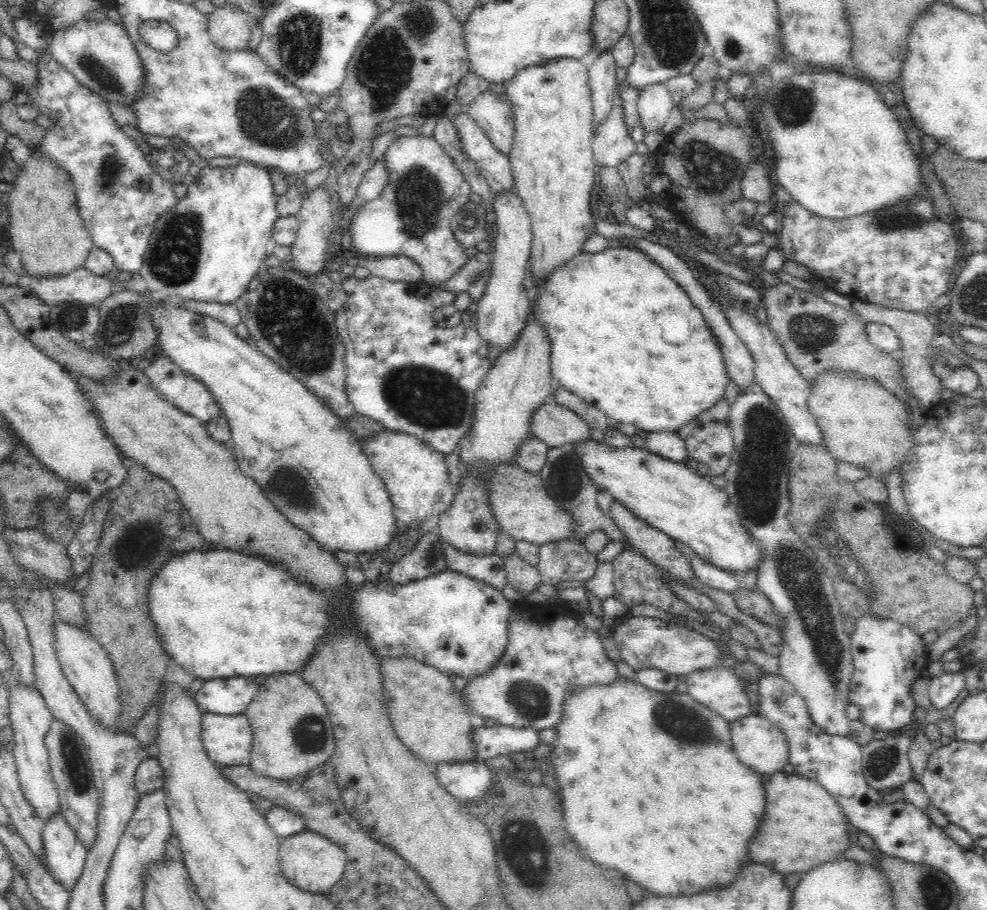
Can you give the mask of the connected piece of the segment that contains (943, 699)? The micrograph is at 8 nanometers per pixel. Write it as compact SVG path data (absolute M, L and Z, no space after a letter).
M928 661L924 670L925 675L931 680L928 690L930 704L939 709L949 706L965 689L964 674L960 671L944 672L942 665L941 661Z

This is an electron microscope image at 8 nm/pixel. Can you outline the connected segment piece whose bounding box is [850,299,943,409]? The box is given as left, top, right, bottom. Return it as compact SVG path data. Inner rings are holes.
M851 299L852 310L850 311L858 320L867 324L886 324L890 326L900 340L900 354L905 385L911 390L911 393L918 399L919 406L932 408L942 399L942 385L940 384L937 372L929 362L928 349L937 332L936 324L929 315L918 314L914 312L897 310L871 304L862 300Z

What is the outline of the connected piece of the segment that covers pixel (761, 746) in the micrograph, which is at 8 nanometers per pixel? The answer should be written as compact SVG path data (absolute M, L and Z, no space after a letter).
M750 713L730 724L733 751L742 764L748 765L760 775L776 774L789 763L789 744L785 734L772 721Z

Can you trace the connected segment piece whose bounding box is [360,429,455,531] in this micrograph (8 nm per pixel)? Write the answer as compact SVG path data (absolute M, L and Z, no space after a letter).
M386 429L372 438L361 439L364 452L368 455L371 467L384 483L392 505L407 512L412 518L412 526L436 531L440 513L452 504L455 490L446 469L445 455L434 451L418 438Z

